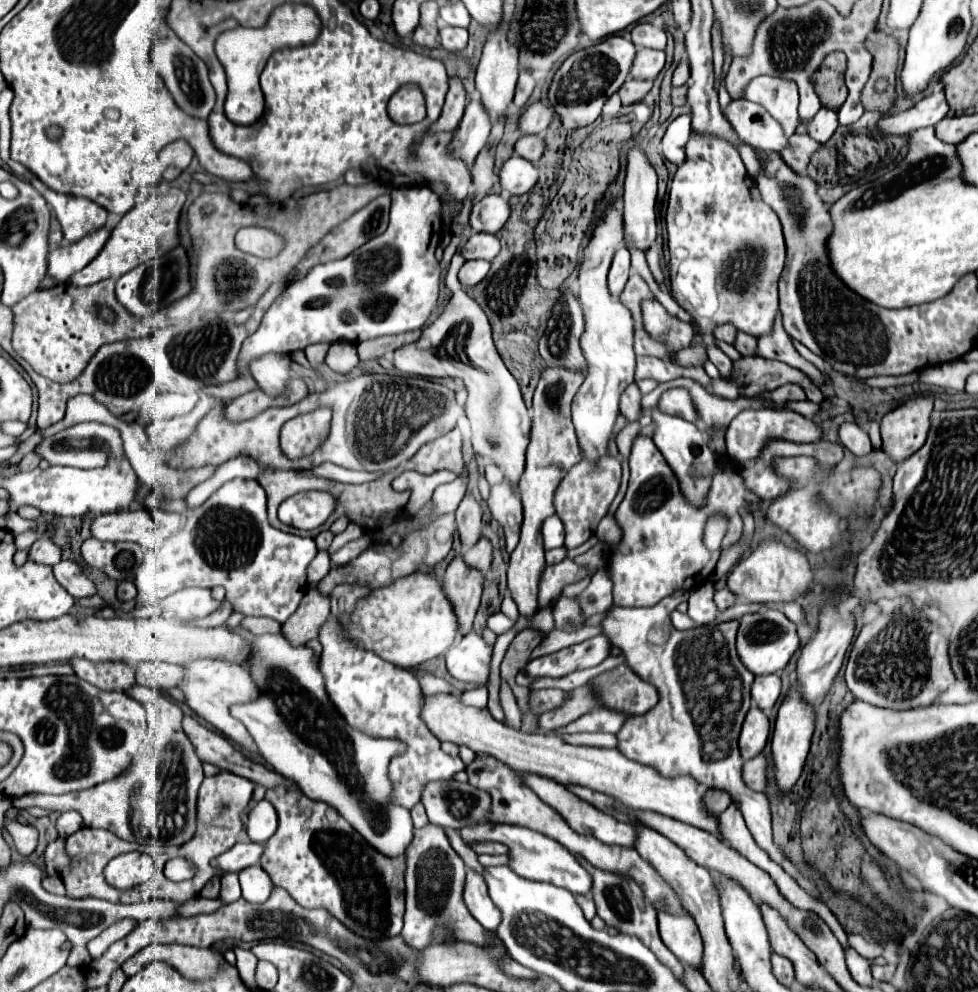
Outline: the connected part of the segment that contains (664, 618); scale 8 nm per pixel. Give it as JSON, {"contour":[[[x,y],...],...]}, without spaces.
{"contour":[[[678,591],[662,599],[654,607],[616,607],[602,621],[604,633],[628,659],[628,665],[648,679],[660,691],[660,701],[648,713],[632,717],[616,735],[618,751],[656,767],[662,775],[692,775],[706,787],[724,787],[732,799],[740,799],[746,827],[756,845],[764,849],[806,893],[822,901],[818,885],[804,877],[786,853],[774,843],[772,813],[764,793],[746,787],[742,779],[742,757],[738,751],[738,735],[742,721],[750,709],[750,685],[754,675],[742,665],[736,653],[736,631],[740,621],[722,621],[678,631],[670,623],[670,613],[689,598],[689,591]]]}

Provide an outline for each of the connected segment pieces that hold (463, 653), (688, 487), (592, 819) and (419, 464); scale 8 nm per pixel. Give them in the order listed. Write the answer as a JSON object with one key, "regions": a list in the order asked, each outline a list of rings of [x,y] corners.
{"regions":[[[[470,631],[462,639],[458,639],[444,655],[448,673],[452,677],[460,681],[486,685],[492,647],[488,647],[480,635]]],[[[658,407],[650,409],[650,417],[652,417],[652,423],[654,423],[652,441],[656,443],[656,447],[660,449],[660,453],[664,455],[664,459],[668,461],[668,465],[672,467],[676,477],[680,479],[680,487],[682,487],[686,499],[692,505],[704,503],[704,497],[706,497],[708,487],[710,487],[712,467],[716,463],[716,455],[714,455],[714,451],[708,449],[704,433],[694,423],[688,423],[688,421],[684,421],[680,417],[666,415]]],[[[518,773],[518,775],[524,779],[524,783],[526,783],[544,803],[548,803],[550,807],[554,807],[554,809],[566,819],[566,823],[568,823],[576,833],[580,833],[580,835],[592,835],[592,837],[596,837],[598,841],[602,841],[602,843],[606,843],[606,845],[634,847],[636,837],[638,837],[638,831],[636,831],[636,827],[634,827],[632,823],[618,821],[618,819],[614,819],[612,815],[608,815],[608,813],[592,807],[590,803],[578,799],[578,797],[576,797],[574,793],[570,793],[564,785],[560,785],[560,783],[552,781],[552,779],[544,779],[544,777],[540,777],[540,775],[534,775],[534,777],[532,777],[532,773]]],[[[450,431],[444,437],[438,437],[426,443],[424,447],[420,447],[418,453],[406,463],[406,469],[412,469],[424,475],[430,475],[440,469],[450,469],[460,475],[464,469],[460,447],[462,447],[460,431]]]]}

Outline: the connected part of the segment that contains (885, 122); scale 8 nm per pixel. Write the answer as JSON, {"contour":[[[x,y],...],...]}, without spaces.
{"contour":[[[936,89],[932,95],[924,97],[922,101],[918,101],[914,107],[886,117],[878,123],[878,127],[884,133],[894,133],[894,135],[904,135],[922,127],[930,127],[936,125],[938,121],[942,121],[948,115],[948,103],[946,103],[946,93],[942,89]]]}

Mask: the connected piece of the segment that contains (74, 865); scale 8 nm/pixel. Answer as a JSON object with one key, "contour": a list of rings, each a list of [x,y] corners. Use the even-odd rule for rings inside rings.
{"contour":[[[82,827],[80,831],[72,833],[66,839],[66,851],[71,858],[70,869],[66,869],[62,874],[62,880],[66,887],[68,897],[72,899],[81,899],[84,897],[93,897],[112,901],[112,903],[136,903],[142,901],[142,887],[134,887],[134,889],[114,889],[112,885],[106,883],[103,871],[108,861],[120,853],[128,853],[128,851],[144,851],[148,853],[146,845],[138,845],[138,843],[130,843],[130,841],[122,841],[118,837],[114,837],[112,833],[104,831],[104,829],[90,829],[90,827]],[[72,849],[78,849],[78,855],[72,860]]]}

